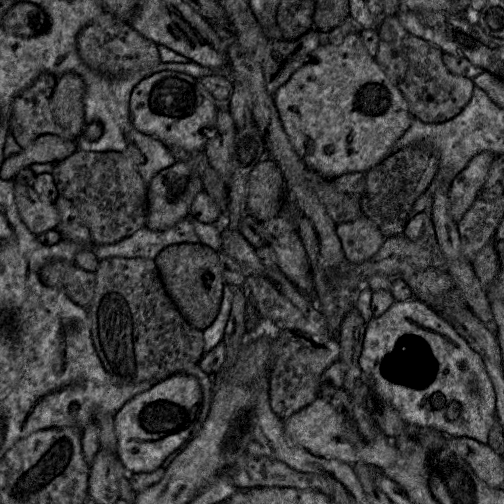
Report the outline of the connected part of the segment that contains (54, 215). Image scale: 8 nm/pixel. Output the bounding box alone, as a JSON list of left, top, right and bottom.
[14,183,60,234]

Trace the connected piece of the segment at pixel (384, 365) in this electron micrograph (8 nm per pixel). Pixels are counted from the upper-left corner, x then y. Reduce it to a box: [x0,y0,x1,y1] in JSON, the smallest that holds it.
[359,298,496,444]

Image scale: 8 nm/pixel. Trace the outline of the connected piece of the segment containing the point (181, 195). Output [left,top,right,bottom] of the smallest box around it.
[145,161,203,231]

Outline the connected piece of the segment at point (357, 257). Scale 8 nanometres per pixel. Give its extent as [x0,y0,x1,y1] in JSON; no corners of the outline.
[336,216,384,263]

